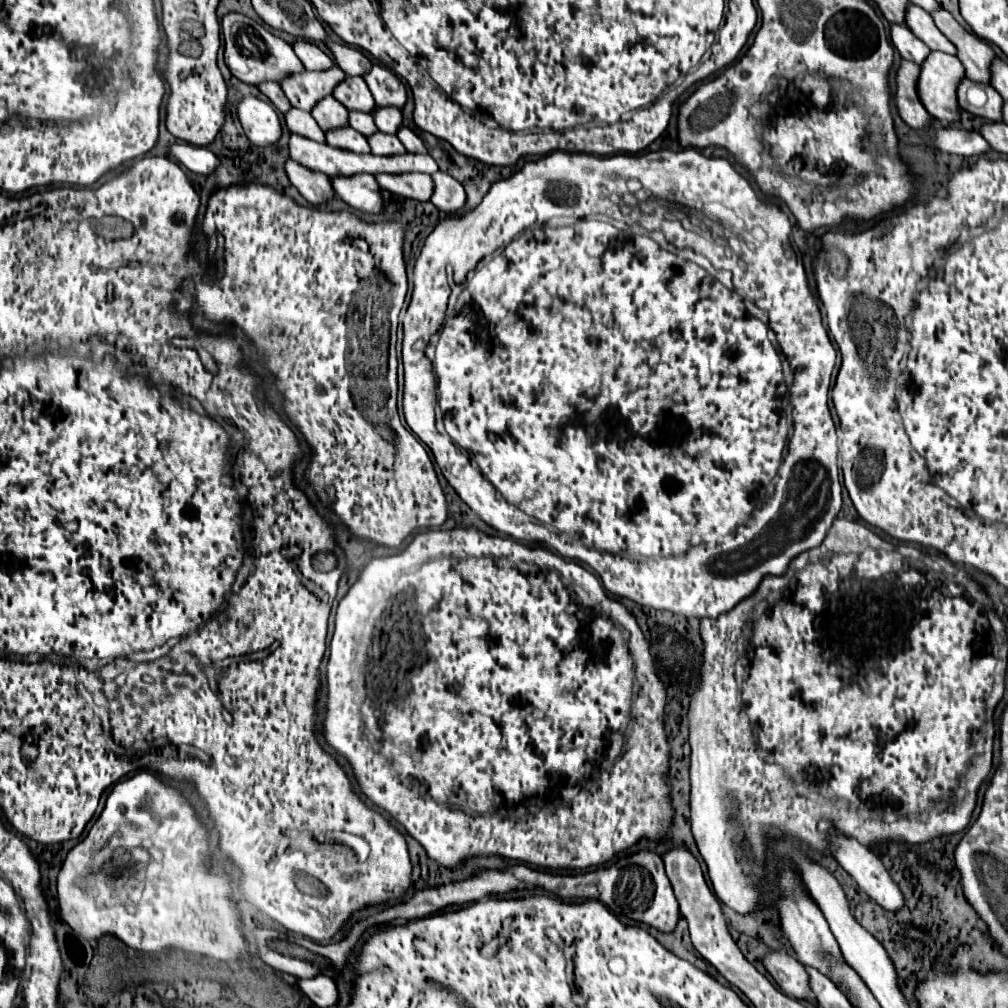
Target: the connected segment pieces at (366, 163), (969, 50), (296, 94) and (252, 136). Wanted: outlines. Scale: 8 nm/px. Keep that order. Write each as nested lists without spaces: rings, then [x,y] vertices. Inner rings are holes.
[[[289,132],[289,154],[299,164],[303,164],[311,170],[319,170],[327,176],[335,176],[335,174],[349,174],[351,176],[351,174],[361,174],[361,172],[369,172],[369,174],[377,174],[377,172],[389,172],[389,174],[425,172],[425,174],[433,174],[433,172],[437,172],[437,162],[427,152],[419,152],[419,154],[403,152],[403,156],[375,156],[369,152],[367,156],[359,156],[357,152],[333,148],[333,146],[317,142],[317,140],[305,140],[305,136],[293,134],[293,132]]]
[[[947,10],[931,12],[935,26],[955,44],[957,58],[965,66],[965,76],[975,82],[989,82],[989,64],[995,56],[993,48],[979,36],[967,32]]]
[[[327,68],[327,72],[295,72],[291,76],[285,76],[279,80],[285,96],[289,98],[291,106],[311,112],[317,100],[321,100],[327,94],[333,94],[333,88],[343,80],[345,72],[337,68]]]
[[[243,96],[237,104],[237,116],[247,138],[255,146],[267,146],[279,140],[281,122],[271,104],[259,100],[257,96]]]

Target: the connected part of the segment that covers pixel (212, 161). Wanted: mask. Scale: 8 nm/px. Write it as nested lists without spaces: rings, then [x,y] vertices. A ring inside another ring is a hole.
[[[175,143],[170,147],[170,152],[191,172],[197,172],[197,174],[209,174],[219,164],[217,156],[211,150],[197,148],[187,143]]]

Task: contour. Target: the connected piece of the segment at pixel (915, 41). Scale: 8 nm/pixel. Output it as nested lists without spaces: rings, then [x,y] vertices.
[[[891,24],[891,42],[897,52],[915,64],[921,64],[931,52],[919,38],[915,38],[905,24]]]

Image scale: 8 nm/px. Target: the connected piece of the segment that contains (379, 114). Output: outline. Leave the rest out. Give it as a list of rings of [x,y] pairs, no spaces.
[[[375,106],[373,120],[375,120],[375,126],[381,132],[395,134],[397,128],[401,126],[401,112],[397,108],[379,108],[379,106]]]

